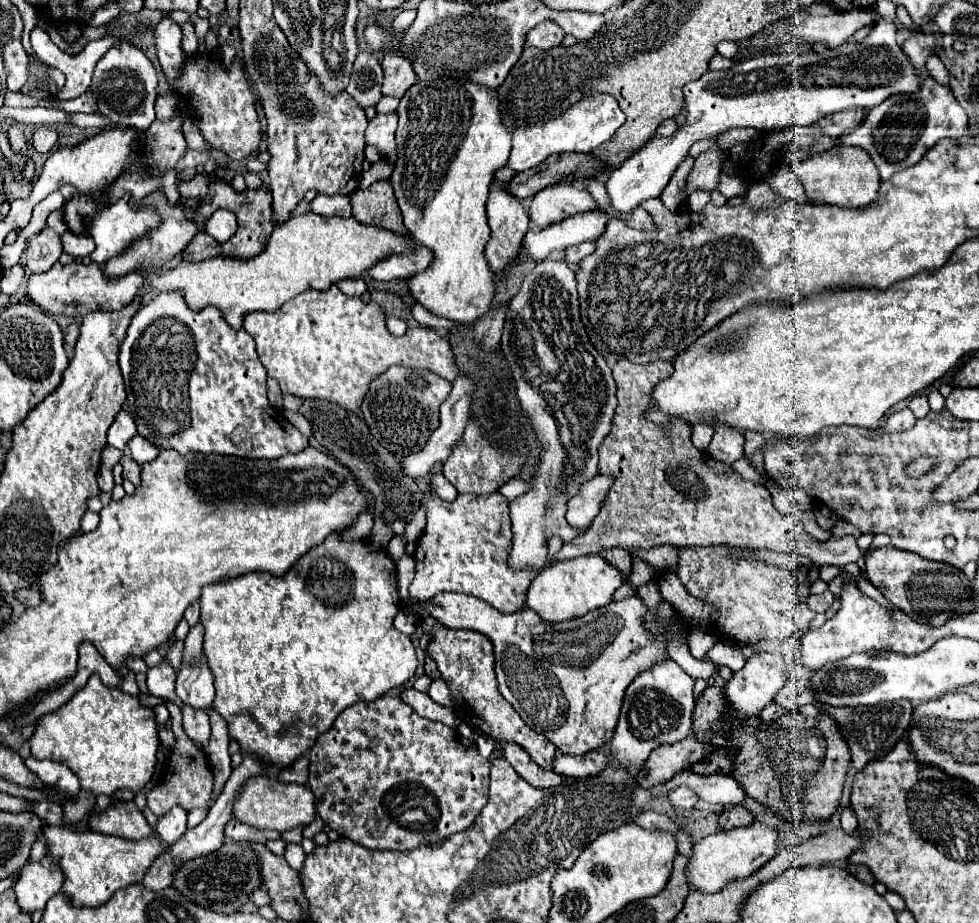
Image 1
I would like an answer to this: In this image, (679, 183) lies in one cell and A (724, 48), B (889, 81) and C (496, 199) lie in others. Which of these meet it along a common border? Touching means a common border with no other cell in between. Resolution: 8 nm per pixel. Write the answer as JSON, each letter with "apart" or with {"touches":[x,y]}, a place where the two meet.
{"A":"apart","B":{"touches":[672,175]},"C":"apart"}

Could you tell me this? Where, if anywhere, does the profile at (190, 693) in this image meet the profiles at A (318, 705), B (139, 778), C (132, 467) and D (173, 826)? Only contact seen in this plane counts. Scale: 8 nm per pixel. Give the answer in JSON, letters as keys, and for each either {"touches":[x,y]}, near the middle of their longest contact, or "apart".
{"A":{"touches":[213,676]},"B":"apart","C":"apart","D":"apart"}

